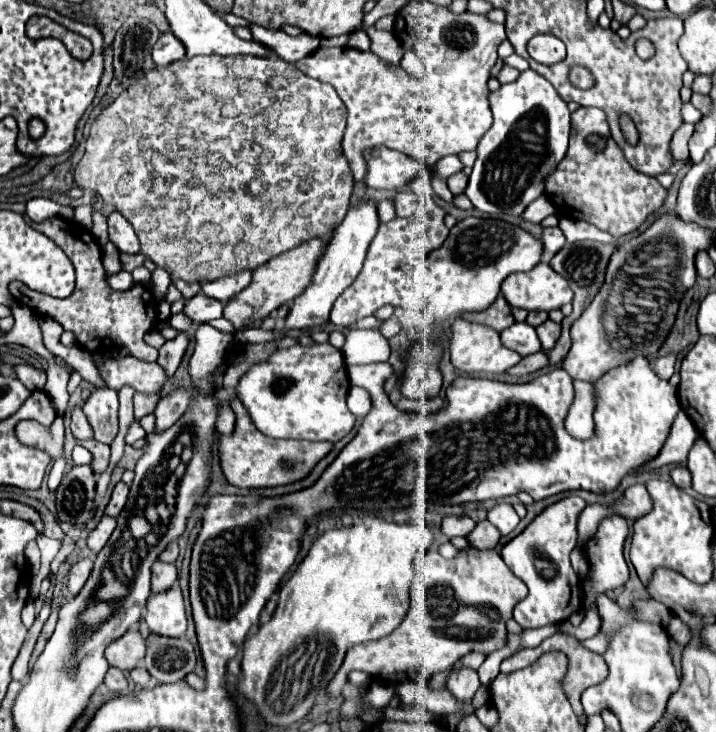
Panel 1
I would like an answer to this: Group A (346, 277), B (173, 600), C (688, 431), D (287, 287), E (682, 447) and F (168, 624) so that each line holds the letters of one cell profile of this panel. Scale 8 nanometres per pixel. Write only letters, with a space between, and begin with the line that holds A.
A
B F
C E
D

